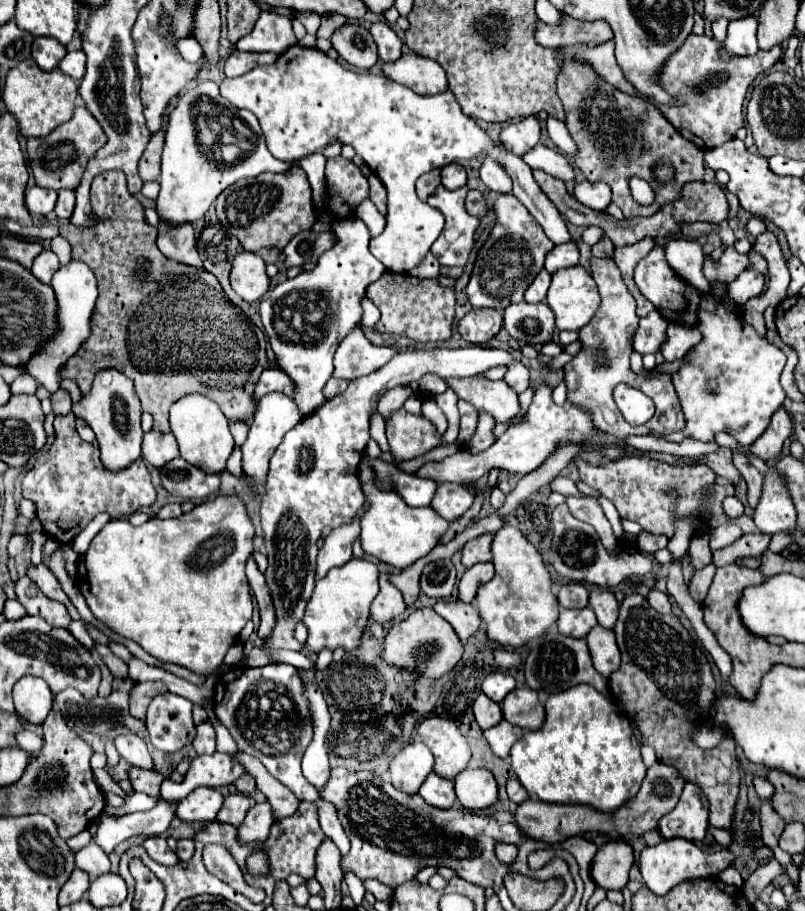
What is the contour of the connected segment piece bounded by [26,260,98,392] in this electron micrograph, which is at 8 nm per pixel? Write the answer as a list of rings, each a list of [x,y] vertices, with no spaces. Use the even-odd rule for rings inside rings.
[[[70,260],[66,266],[58,268],[50,286],[54,288],[56,298],[58,298],[60,332],[56,334],[56,338],[46,342],[46,346],[42,346],[42,350],[34,358],[30,358],[26,368],[28,368],[28,374],[34,376],[42,386],[46,386],[50,392],[56,392],[60,388],[60,382],[56,376],[58,368],[74,354],[74,350],[80,348],[80,344],[90,334],[90,314],[92,314],[94,302],[98,298],[98,288],[96,288],[94,272],[84,262],[78,262],[78,260]]]

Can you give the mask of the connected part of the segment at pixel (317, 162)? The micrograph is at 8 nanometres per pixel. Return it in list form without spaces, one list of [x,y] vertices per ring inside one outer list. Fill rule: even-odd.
[[[316,152],[316,154],[310,154],[310,156],[294,162],[294,164],[302,166],[304,172],[308,174],[310,186],[314,188],[314,206],[322,214],[324,212],[324,166],[326,166],[326,158],[320,152]]]

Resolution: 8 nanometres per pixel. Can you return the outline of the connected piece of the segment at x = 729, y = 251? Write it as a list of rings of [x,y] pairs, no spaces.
[[[726,248],[718,264],[712,264],[710,258],[706,258],[704,274],[708,280],[722,280],[730,284],[748,266],[750,266],[750,260],[746,254],[738,254],[734,248]]]

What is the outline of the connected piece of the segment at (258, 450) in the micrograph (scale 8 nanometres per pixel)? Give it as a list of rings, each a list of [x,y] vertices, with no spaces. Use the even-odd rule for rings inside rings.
[[[272,392],[272,394],[266,394],[264,398],[260,398],[256,414],[254,414],[254,422],[250,424],[248,440],[242,444],[242,470],[252,480],[252,486],[262,486],[266,482],[268,462],[270,462],[274,450],[280,446],[284,434],[300,422],[300,418],[302,416],[300,416],[296,402],[290,400],[286,394]]]

